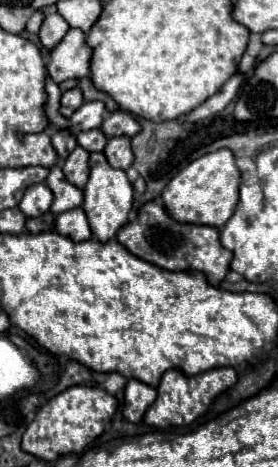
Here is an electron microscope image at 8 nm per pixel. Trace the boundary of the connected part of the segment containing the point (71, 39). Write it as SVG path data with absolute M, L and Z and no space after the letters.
M69 29L61 45L51 51L51 61L47 71L55 83L65 79L83 79L89 75L91 49L85 43L85 33L81 29Z

